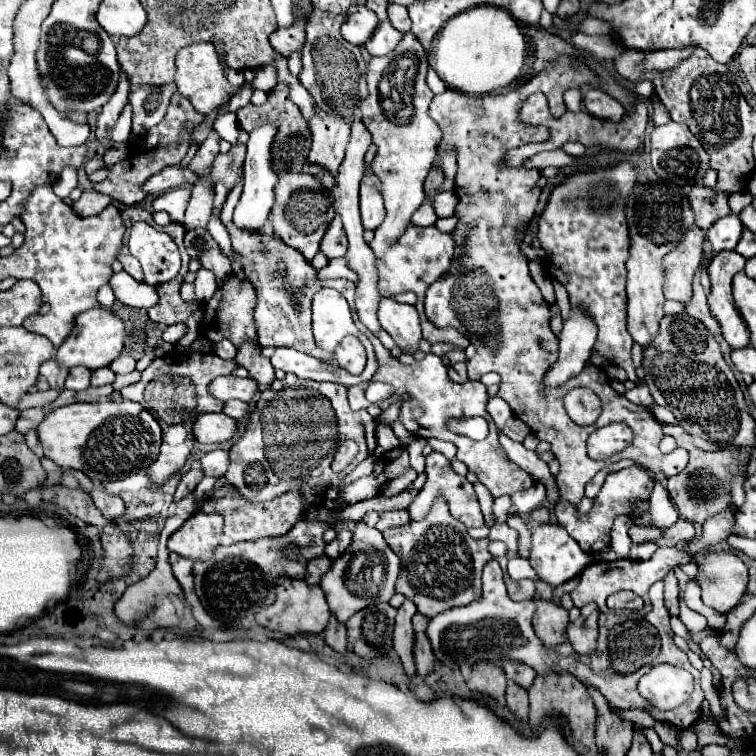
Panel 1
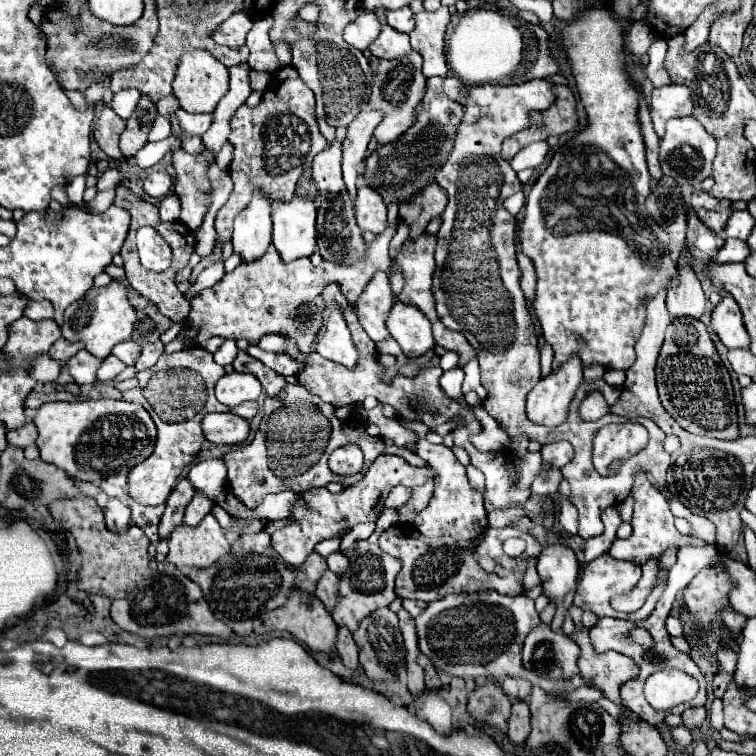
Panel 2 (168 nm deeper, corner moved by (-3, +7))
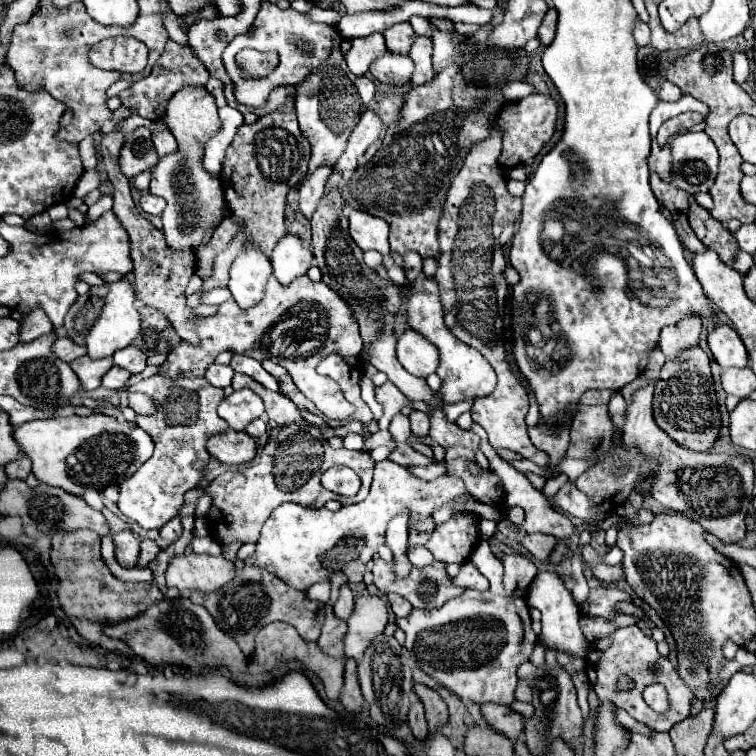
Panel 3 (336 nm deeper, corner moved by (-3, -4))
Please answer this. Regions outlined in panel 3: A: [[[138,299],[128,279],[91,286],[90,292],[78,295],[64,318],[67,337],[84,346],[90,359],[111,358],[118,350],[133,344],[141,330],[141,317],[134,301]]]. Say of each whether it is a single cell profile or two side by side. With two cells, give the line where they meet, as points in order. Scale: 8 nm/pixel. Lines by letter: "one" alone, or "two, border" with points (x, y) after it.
A: one

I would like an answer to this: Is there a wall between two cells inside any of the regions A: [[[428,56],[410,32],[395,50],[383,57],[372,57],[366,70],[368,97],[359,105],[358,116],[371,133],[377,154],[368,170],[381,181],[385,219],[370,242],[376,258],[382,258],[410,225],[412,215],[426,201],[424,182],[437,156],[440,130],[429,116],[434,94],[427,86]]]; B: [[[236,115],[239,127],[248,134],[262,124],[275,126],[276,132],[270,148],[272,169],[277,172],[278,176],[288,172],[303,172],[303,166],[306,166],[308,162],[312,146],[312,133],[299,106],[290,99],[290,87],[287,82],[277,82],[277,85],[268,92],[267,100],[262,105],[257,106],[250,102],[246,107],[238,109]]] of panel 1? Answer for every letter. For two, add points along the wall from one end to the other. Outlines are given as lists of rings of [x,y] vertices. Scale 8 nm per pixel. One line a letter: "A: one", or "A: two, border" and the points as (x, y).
A: one
B: one

